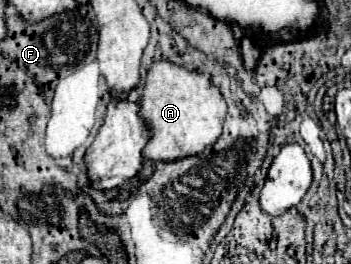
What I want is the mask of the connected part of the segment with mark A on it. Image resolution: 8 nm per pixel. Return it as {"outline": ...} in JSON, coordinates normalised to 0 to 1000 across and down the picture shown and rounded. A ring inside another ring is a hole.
{"outline":[[[447,231],[425,254],[396,398],[396,436],[425,481],[425,542],[413,549],[407,595],[430,610],[499,610],[601,557],[624,527],[647,436],[647,390],[630,345],[584,284],[481,231]]]}

